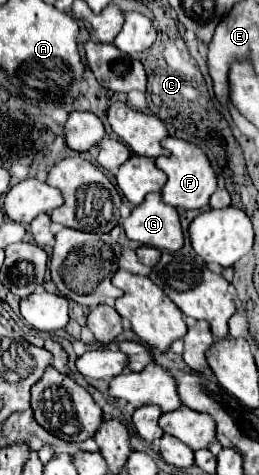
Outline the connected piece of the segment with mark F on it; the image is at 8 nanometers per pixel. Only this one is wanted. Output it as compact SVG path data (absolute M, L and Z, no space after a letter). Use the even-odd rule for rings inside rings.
M170 135L162 141L162 147L170 151L168 157L158 157L156 159L156 167L162 169L168 175L168 181L162 189L164 203L168 203L172 207L182 207L182 209L206 207L208 199L216 191L216 183L218 183L216 171L210 165L210 159L206 157L206 153L200 147L196 147L194 143L188 143L184 139L170 137Z

